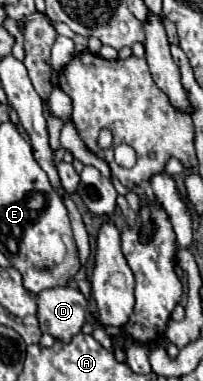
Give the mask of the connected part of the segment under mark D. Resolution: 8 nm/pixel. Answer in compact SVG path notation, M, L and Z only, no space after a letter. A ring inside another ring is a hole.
M55 286L37 294L37 318L43 332L69 340L85 324L87 300L75 286Z

